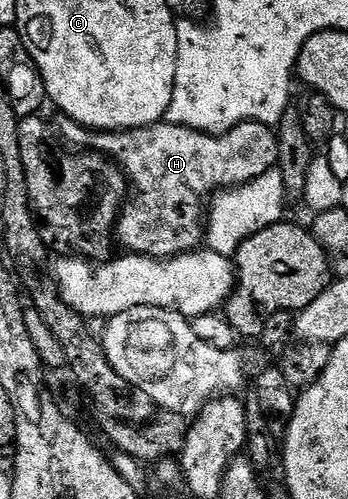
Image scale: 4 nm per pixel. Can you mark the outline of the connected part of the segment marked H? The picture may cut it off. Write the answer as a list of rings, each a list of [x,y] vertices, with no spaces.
[[[58,113],[56,117],[55,129],[66,146],[100,152],[124,170],[131,193],[117,216],[115,238],[121,241],[122,251],[143,254],[146,258],[176,258],[178,254],[188,254],[198,249],[205,240],[207,210],[203,203],[206,199],[214,192],[241,186],[244,182],[263,176],[268,170],[274,169],[279,160],[278,131],[261,122],[241,122],[221,132],[225,134],[213,135],[192,130],[189,126],[176,126],[170,120],[162,120],[154,126],[144,126],[138,130],[102,132],[89,130],[63,113]]]

